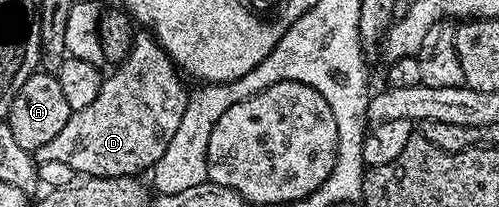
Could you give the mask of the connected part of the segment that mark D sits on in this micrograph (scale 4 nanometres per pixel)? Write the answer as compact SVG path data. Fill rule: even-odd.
M142 29L134 36L134 48L129 57L111 71L114 72L103 78L100 93L96 93L96 101L92 101L88 109L73 112L68 125L64 125L64 129L60 129L52 141L32 152L35 164L61 161L64 165L72 165L79 176L103 179L121 175L141 176L141 171L149 172L154 163L164 157L164 149L168 149L168 141L172 141L176 128L180 126L180 117L184 117L188 98L188 90L182 84L183 76L179 68L158 40L149 31Z

